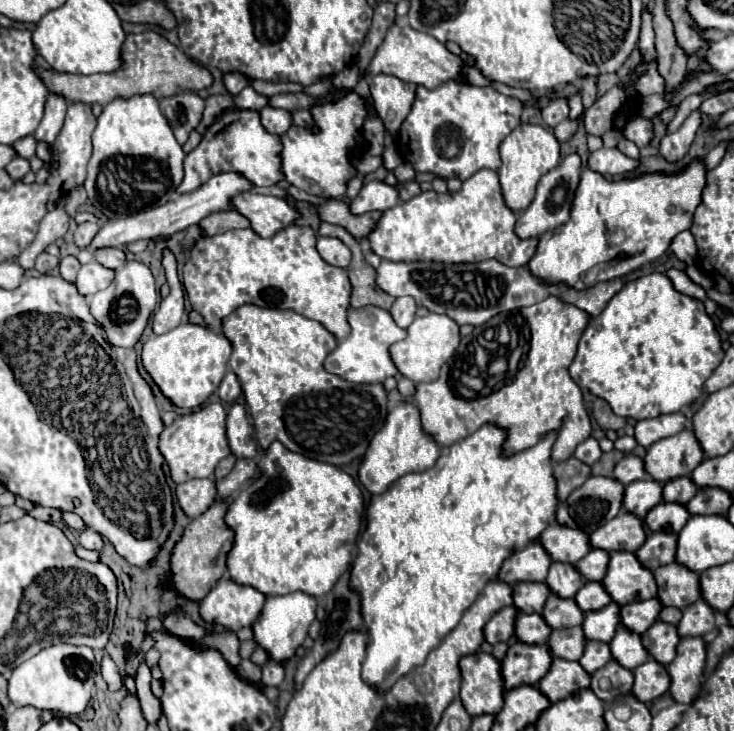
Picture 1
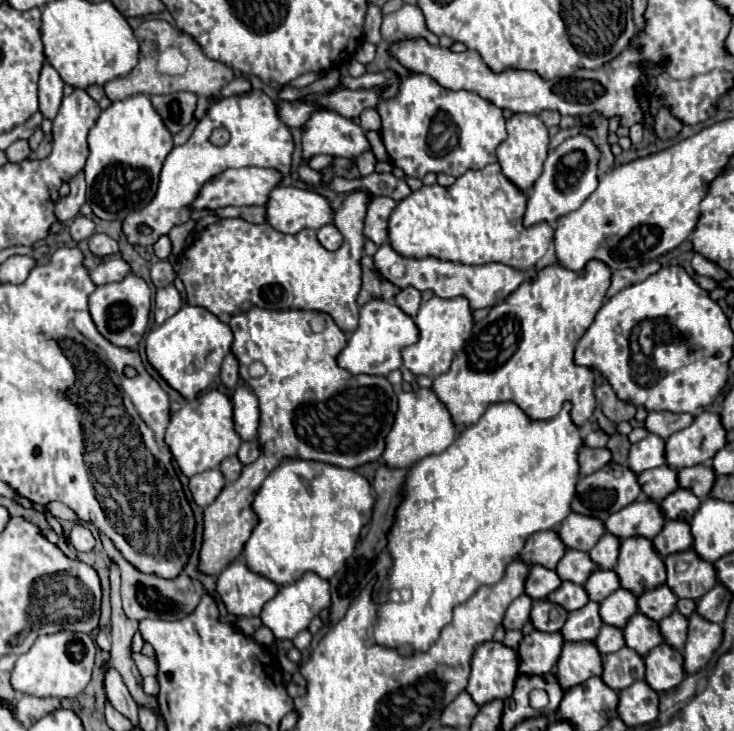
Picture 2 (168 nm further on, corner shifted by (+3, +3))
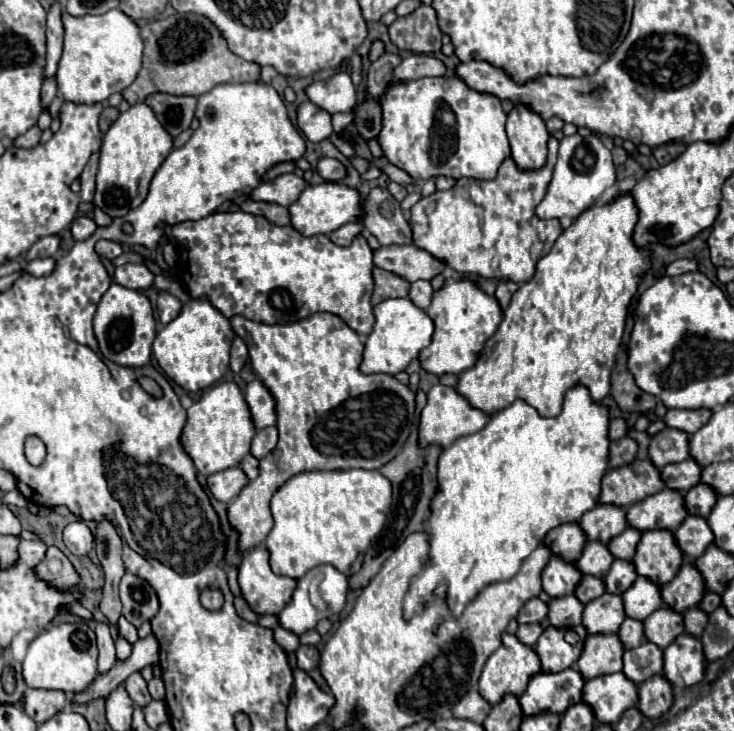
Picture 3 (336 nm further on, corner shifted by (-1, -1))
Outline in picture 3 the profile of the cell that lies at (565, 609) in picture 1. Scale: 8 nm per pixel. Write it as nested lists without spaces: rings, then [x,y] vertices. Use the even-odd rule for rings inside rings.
[[[586,574],[586,576],[580,580],[580,584],[578,584],[578,588],[576,588],[574,594],[576,594],[576,598],[578,598],[582,604],[588,604],[590,600],[598,598],[598,596],[604,594],[604,592],[606,592],[606,590],[604,590],[604,580]]]

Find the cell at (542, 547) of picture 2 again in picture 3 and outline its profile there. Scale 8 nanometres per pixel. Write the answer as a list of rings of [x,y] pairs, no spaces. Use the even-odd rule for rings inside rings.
[[[568,522],[568,524],[556,526],[554,530],[550,530],[544,538],[544,544],[560,558],[576,562],[582,554],[586,538],[584,538],[584,530],[580,530],[578,522]]]

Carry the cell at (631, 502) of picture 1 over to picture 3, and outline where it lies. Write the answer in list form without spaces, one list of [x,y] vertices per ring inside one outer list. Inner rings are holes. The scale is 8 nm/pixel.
[[[688,458],[684,462],[668,464],[662,468],[662,478],[668,488],[672,490],[690,490],[692,486],[700,484],[700,464],[694,458]]]

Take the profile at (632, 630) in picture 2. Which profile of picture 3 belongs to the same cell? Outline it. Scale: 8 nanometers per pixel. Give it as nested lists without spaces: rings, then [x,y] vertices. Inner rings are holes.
[[[662,606],[644,620],[644,632],[650,642],[666,648],[684,632],[684,616],[668,606]]]

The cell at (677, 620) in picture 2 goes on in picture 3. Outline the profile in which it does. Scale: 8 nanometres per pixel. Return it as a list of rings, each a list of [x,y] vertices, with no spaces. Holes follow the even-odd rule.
[[[692,606],[684,612],[684,626],[688,634],[700,636],[704,632],[704,626],[708,624],[708,614],[704,614],[704,610],[700,610],[700,606]]]

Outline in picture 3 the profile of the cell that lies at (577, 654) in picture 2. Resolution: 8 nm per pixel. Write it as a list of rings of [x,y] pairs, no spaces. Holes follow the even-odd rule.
[[[590,634],[584,644],[584,652],[578,660],[578,670],[584,680],[620,672],[624,668],[622,662],[624,644],[618,634]]]

